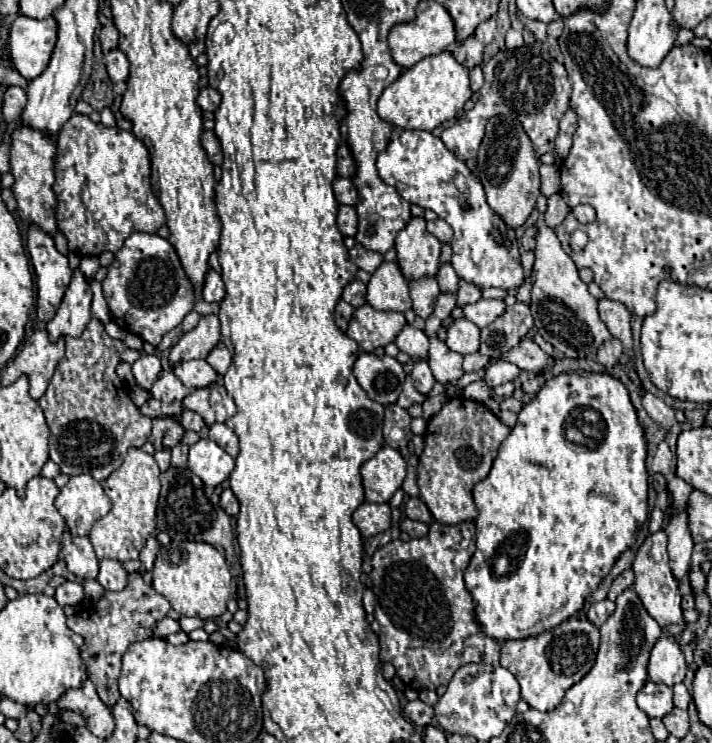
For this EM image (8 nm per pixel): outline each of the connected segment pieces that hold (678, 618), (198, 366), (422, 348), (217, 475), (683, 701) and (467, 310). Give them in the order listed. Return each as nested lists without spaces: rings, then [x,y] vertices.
[[[659,530],[657,534],[649,536],[633,562],[633,572],[635,572],[635,592],[641,598],[645,610],[653,620],[657,620],[659,626],[665,628],[665,632],[673,638],[677,638],[685,630],[685,620],[683,620],[683,610],[681,610],[681,592],[679,592],[679,580],[673,576],[669,568],[669,556],[667,556],[667,534]]]
[[[189,360],[181,362],[173,368],[175,376],[191,388],[207,388],[209,384],[217,382],[217,372],[205,360]]]
[[[409,324],[399,332],[395,340],[397,348],[401,352],[407,352],[413,358],[427,358],[427,348],[429,348],[429,338],[425,336],[423,330],[415,330]]]
[[[205,438],[189,448],[189,468],[203,480],[205,486],[215,488],[229,478],[235,468],[235,460],[213,440]]]
[[[675,684],[675,686],[673,686],[673,704],[675,704],[677,708],[685,708],[685,710],[687,710],[689,702],[691,702],[691,694],[689,694],[689,690],[685,688],[685,684]]]
[[[481,298],[479,302],[465,304],[461,310],[463,310],[463,316],[467,320],[471,320],[479,328],[483,328],[483,326],[491,324],[497,316],[503,314],[505,302],[503,300],[485,300],[485,298]]]

